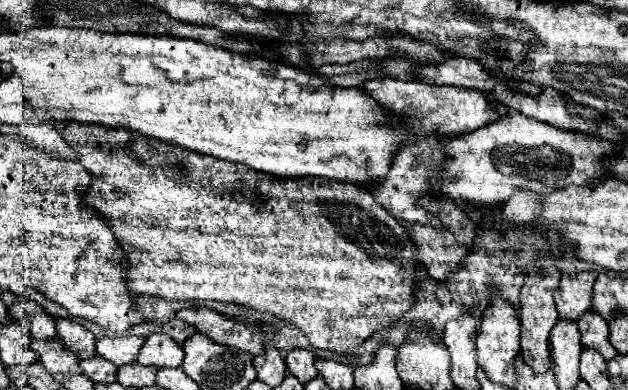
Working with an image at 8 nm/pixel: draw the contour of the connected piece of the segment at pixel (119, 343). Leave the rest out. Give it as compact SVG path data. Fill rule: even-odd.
M115 336L115 338L99 338L97 354L115 366L123 366L137 360L137 352L141 350L143 338L139 336Z

